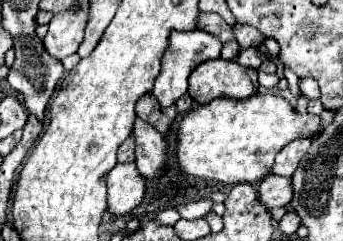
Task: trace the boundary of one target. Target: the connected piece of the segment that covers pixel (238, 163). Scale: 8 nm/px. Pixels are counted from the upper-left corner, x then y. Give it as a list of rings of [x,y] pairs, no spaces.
[[[256,93],[248,99],[216,99],[190,109],[178,127],[176,161],[178,169],[192,177],[212,179],[226,185],[258,183],[274,165],[276,153],[296,137],[318,133],[320,117],[298,115],[290,103],[272,93]]]

